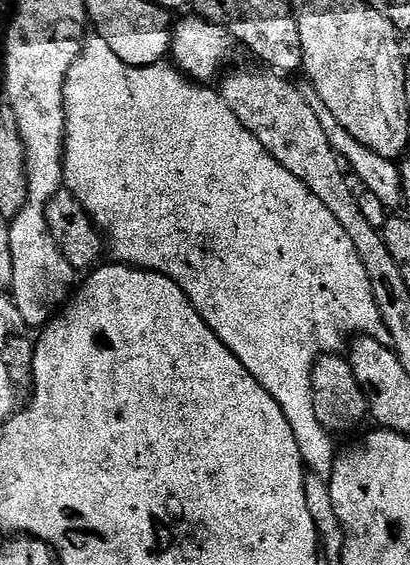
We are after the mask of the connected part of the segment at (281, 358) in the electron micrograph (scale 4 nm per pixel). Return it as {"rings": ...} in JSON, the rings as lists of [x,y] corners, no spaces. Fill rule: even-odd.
{"rings":[[[96,33],[90,34],[85,40],[80,57],[71,65],[71,69],[67,73],[67,81],[63,85],[63,101],[65,102],[65,137],[63,140],[65,182],[63,187],[64,190],[70,191],[77,198],[79,205],[83,205],[85,211],[89,212],[93,223],[97,226],[107,244],[108,254],[110,251],[116,262],[124,263],[127,267],[138,267],[144,271],[154,271],[163,277],[169,277],[171,281],[175,281],[175,285],[179,285],[179,289],[183,289],[183,293],[191,301],[191,305],[199,313],[199,317],[203,317],[203,321],[207,321],[207,325],[215,333],[215,337],[219,337],[219,341],[223,341],[223,345],[227,345],[227,349],[231,349],[231,353],[235,353],[235,357],[239,357],[239,361],[243,361],[243,369],[247,369],[247,373],[251,373],[251,377],[255,377],[255,381],[259,381],[259,385],[263,385],[263,389],[267,389],[267,393],[271,393],[271,397],[275,397],[279,409],[283,409],[283,417],[287,417],[287,425],[291,425],[291,433],[295,433],[295,445],[299,445],[299,453],[306,468],[312,474],[328,477],[333,471],[335,450],[333,451],[333,443],[329,440],[332,439],[330,432],[324,431],[319,425],[319,417],[315,417],[315,405],[311,401],[313,366],[323,353],[340,352],[342,350],[340,347],[344,348],[354,337],[377,337],[383,331],[379,309],[373,303],[371,281],[367,281],[367,272],[363,270],[363,261],[359,261],[359,253],[355,253],[355,245],[351,241],[351,237],[347,237],[343,225],[339,225],[339,221],[335,221],[331,209],[327,209],[327,205],[323,205],[323,201],[319,201],[319,197],[315,197],[315,193],[311,193],[307,189],[307,185],[303,185],[303,181],[299,181],[299,177],[291,177],[291,173],[287,173],[287,169],[283,169],[283,165],[279,165],[279,161],[275,161],[275,157],[271,157],[271,153],[267,153],[267,149],[263,149],[263,145],[259,145],[259,141],[255,141],[255,137],[251,137],[251,133],[247,133],[247,129],[243,129],[239,117],[235,117],[235,113],[231,113],[227,101],[223,101],[220,90],[209,85],[202,85],[190,79],[189,76],[182,75],[176,66],[170,65],[168,62],[162,61],[150,67],[132,67],[123,61],[119,61],[119,57],[115,57],[115,53],[111,53],[111,48],[107,46],[107,41],[103,41],[103,37],[99,37]]]}

